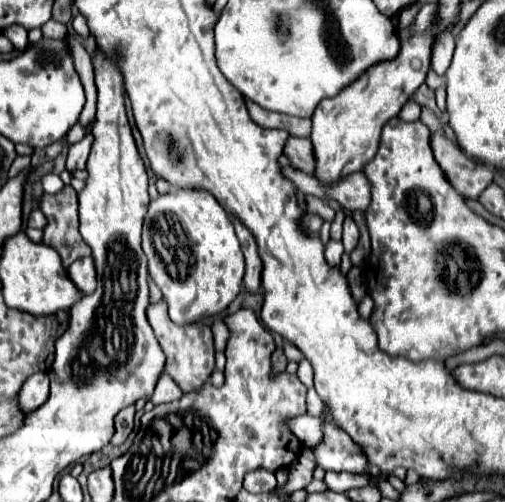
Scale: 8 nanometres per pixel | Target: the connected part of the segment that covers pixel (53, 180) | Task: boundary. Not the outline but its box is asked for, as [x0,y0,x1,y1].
[42,175,64,195]

